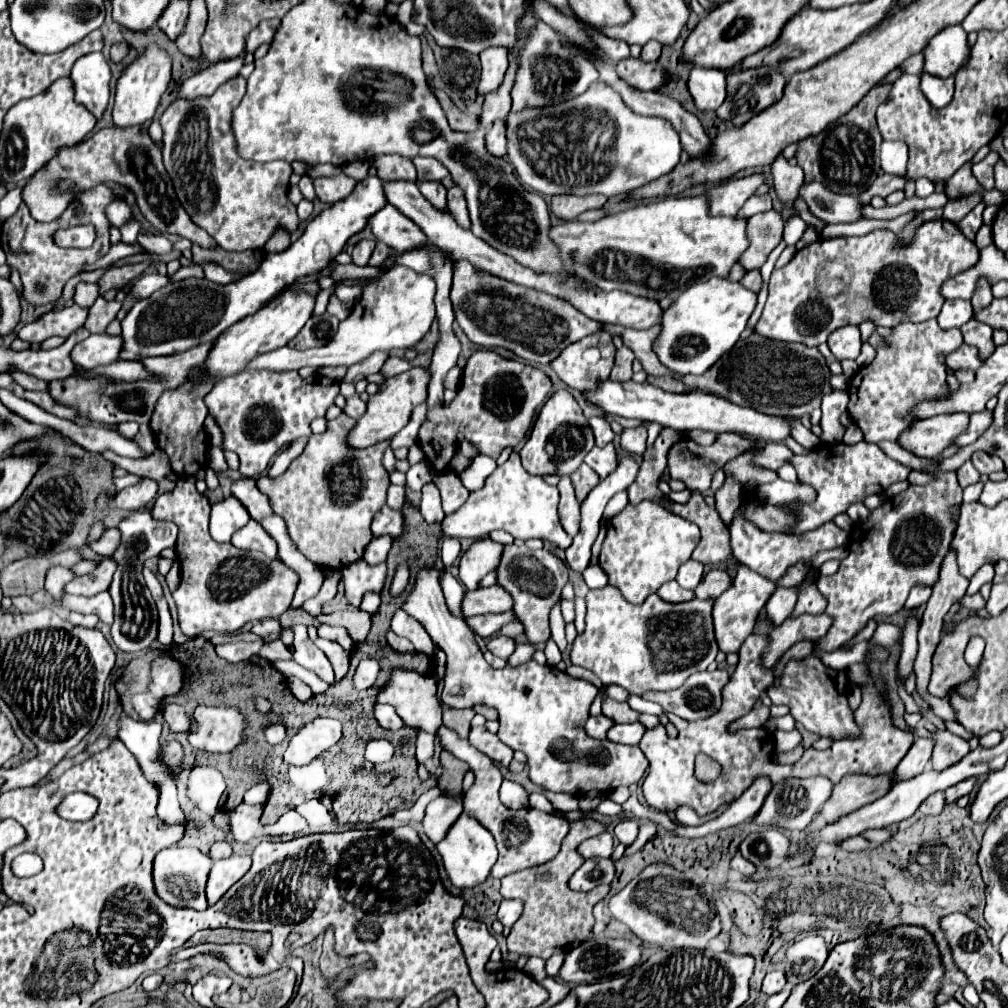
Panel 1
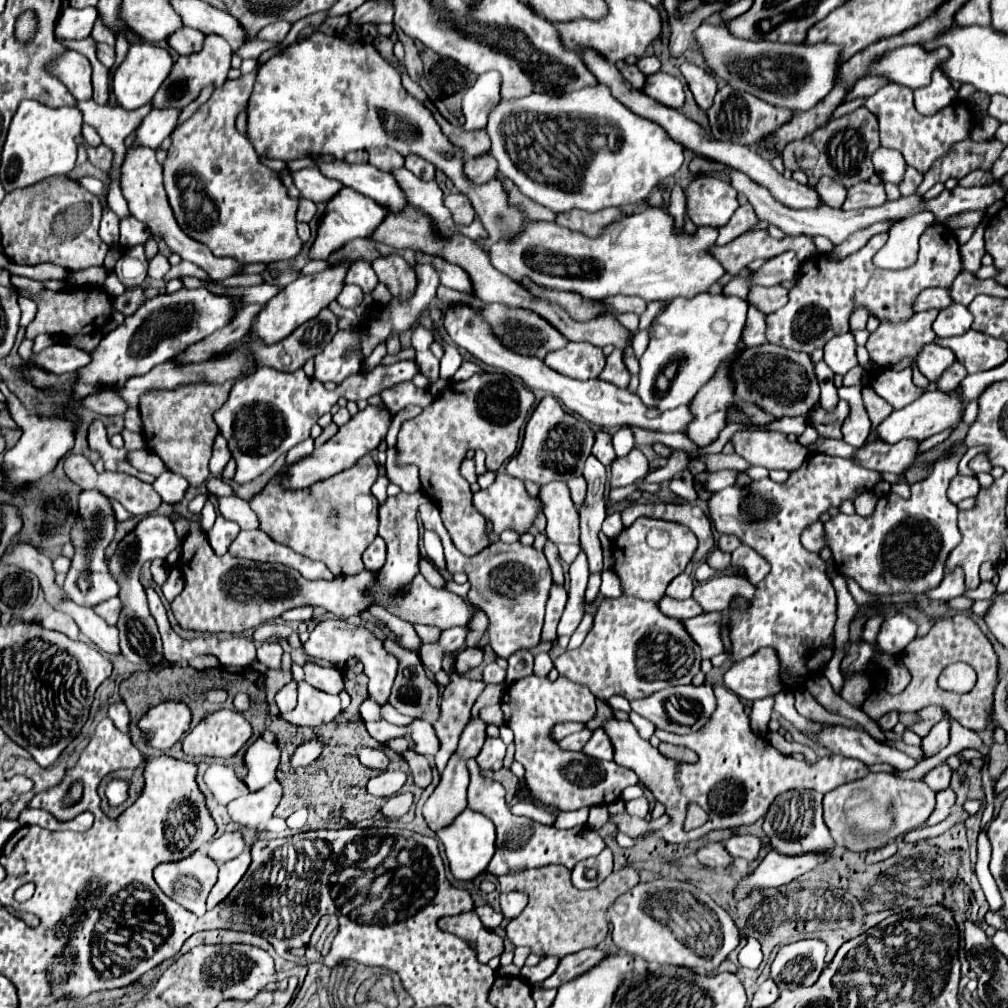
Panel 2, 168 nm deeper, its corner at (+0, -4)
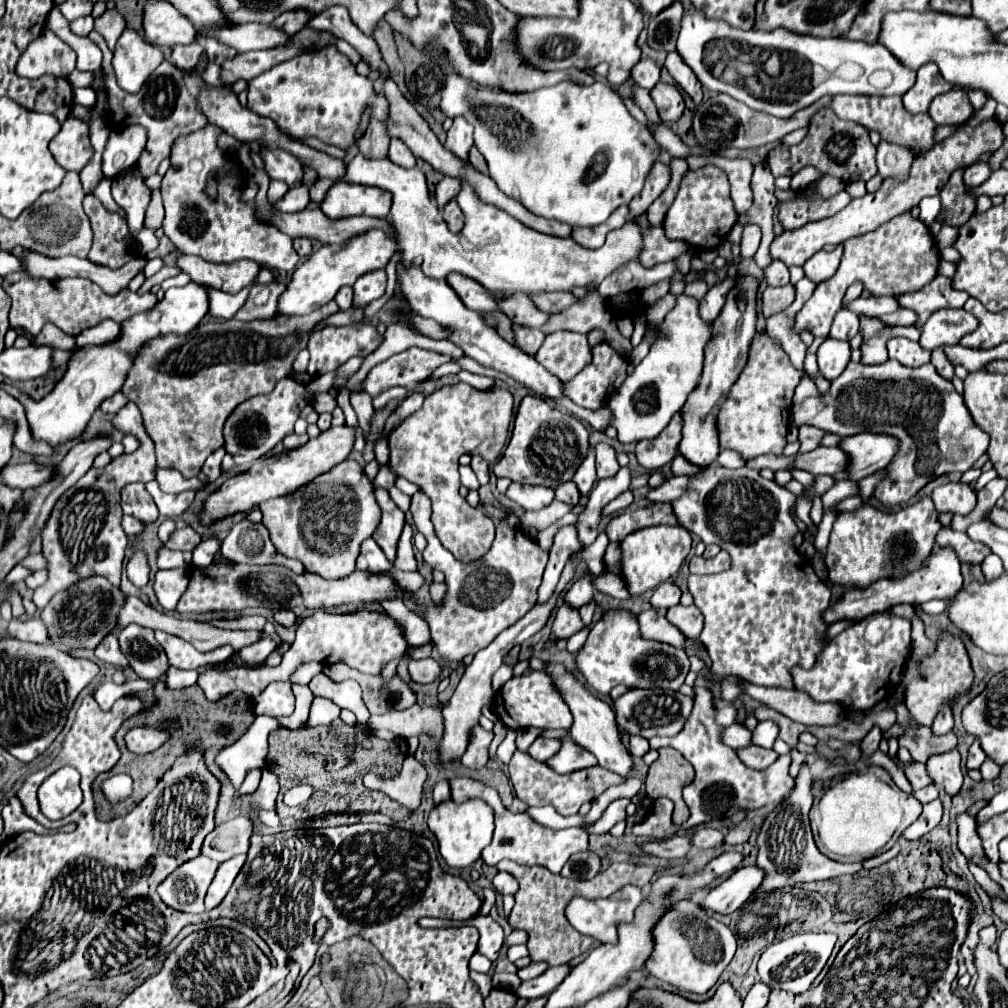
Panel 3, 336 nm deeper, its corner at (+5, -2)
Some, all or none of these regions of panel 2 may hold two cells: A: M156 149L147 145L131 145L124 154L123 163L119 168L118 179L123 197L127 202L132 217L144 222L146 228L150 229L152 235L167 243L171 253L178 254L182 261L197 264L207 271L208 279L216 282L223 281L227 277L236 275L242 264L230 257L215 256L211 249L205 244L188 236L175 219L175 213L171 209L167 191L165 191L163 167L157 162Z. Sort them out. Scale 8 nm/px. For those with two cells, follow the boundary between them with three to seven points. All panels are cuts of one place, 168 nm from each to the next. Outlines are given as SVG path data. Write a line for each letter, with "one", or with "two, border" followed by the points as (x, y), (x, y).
A: one

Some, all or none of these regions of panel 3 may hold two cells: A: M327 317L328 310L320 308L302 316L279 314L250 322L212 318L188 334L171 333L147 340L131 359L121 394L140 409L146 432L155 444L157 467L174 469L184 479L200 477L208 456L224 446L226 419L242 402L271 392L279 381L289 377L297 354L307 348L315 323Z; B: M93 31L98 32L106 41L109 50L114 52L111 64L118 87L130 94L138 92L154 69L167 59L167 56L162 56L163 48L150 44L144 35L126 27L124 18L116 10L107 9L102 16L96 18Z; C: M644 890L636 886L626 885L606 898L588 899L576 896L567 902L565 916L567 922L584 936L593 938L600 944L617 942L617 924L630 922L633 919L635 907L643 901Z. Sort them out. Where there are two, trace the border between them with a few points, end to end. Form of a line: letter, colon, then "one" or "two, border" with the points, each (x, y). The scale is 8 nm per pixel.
A: one
B: two, border (126, 27), (118, 35), (113, 51)
C: one

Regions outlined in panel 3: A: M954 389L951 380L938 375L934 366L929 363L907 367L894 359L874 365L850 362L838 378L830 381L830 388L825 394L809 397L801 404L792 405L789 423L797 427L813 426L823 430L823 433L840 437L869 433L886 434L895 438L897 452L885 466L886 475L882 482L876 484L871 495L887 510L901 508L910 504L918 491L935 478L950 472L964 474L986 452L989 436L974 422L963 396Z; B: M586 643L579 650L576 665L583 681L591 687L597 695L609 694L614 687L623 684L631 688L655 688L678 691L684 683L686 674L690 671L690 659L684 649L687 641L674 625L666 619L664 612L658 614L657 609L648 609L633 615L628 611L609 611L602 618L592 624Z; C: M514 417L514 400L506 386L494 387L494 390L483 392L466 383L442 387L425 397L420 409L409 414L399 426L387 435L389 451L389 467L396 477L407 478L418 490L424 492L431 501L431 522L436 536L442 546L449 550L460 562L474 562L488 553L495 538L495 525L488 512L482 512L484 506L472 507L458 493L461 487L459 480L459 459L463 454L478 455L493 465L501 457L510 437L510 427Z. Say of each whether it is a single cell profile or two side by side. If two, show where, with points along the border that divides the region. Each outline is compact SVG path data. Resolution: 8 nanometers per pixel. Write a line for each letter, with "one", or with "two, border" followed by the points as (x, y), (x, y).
A: one
B: two, border (637, 616), (638, 633), (642, 637), (683, 648)
C: one

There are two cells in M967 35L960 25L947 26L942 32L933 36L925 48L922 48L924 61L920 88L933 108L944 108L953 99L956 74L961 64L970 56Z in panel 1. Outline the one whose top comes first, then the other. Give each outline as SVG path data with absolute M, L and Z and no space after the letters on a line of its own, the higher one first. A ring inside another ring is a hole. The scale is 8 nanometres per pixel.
M952 25L933 36L922 48L922 73L944 79L956 77L961 64L970 56L967 35L960 25Z
M931 74L920 75L920 88L923 96L933 108L944 108L951 103L954 95L955 77L938 78Z

